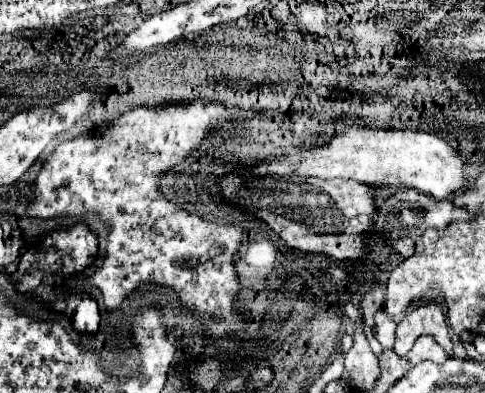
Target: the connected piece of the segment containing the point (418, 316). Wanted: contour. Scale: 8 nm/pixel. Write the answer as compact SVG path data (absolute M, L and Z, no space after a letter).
M425 304L421 308L407 310L397 324L395 336L397 342L393 350L399 356L405 356L419 336L435 338L435 342L447 352L447 356L453 356L453 344L449 338L449 328L445 324L443 310L435 304Z

